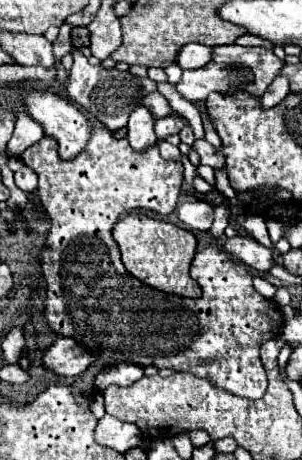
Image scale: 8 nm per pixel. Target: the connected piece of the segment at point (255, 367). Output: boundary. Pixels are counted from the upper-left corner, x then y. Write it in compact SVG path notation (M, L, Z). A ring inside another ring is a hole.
M94 128L94 138L90 138L84 152L80 152L74 160L62 160L58 156L56 140L48 136L24 150L24 158L20 156L20 160L24 160L24 164L28 164L38 174L38 198L50 220L50 232L46 244L40 250L40 268L46 278L44 318L50 330L76 340L86 352L94 354L98 360L102 358L102 362L110 366L132 362L142 368L170 368L176 372L190 372L196 378L206 378L214 386L236 396L264 396L268 381L258 350L262 342L274 338L282 330L284 318L274 302L266 300L254 290L252 276L246 272L244 264L232 260L216 246L196 252L190 266L190 276L200 280L202 296L192 300L170 296L146 286L128 274L120 262L120 250L112 238L114 224L124 214L138 208L170 214L176 208L182 186L182 164L164 160L158 152L158 146L152 146L148 152L136 152L126 138L118 140L106 128Z

